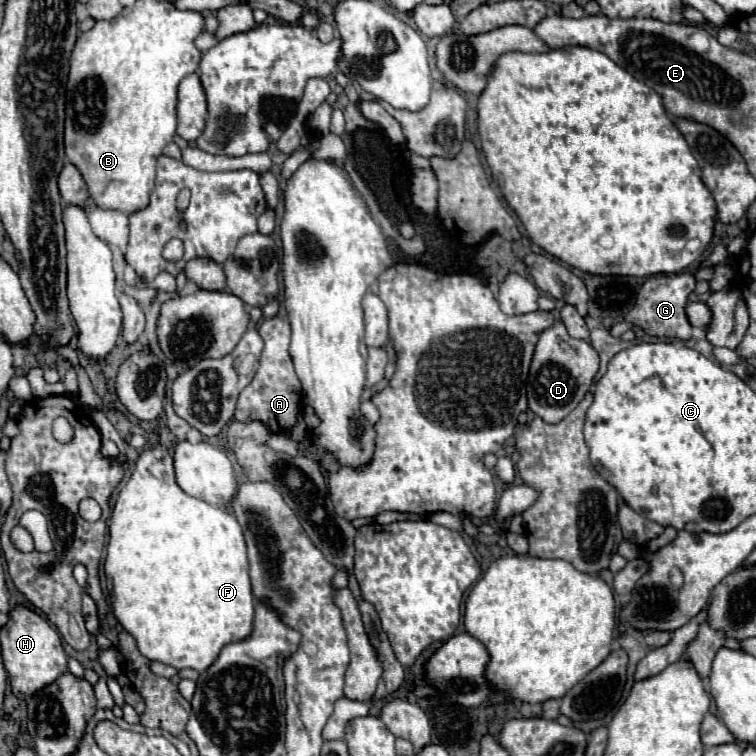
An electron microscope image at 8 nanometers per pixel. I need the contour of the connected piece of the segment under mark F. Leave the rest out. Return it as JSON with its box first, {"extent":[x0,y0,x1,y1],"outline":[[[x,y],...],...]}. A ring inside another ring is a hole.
{"extent":[104,443,254,671],"outline":[[[156,443],[150,445],[148,449],[144,449],[136,461],[136,467],[128,479],[128,483],[120,489],[112,517],[110,517],[110,539],[108,539],[108,547],[106,547],[106,560],[104,563],[104,573],[106,577],[108,598],[116,619],[122,623],[122,627],[136,639],[136,645],[140,649],[140,653],[144,657],[148,657],[150,661],[160,661],[166,665],[180,669],[196,669],[196,671],[206,671],[216,659],[218,653],[222,651],[224,645],[228,643],[236,643],[242,641],[246,637],[250,637],[252,633],[252,623],[254,623],[254,595],[252,595],[252,583],[250,583],[250,575],[248,575],[248,557],[246,557],[246,541],[244,541],[244,533],[242,527],[238,525],[236,517],[233,515],[231,503],[229,507],[214,507],[202,499],[190,497],[186,495],[178,483],[176,483],[176,475],[174,475],[174,459],[172,459],[172,449]]]}

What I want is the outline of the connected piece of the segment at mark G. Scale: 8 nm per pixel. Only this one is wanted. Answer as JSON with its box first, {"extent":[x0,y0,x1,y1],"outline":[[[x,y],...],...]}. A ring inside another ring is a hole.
{"extent":[624,273,696,341],"outline":[[[676,273],[676,275],[646,279],[638,291],[636,305],[626,313],[624,321],[644,329],[644,333],[652,337],[678,337],[684,341],[690,339],[692,325],[686,317],[686,301],[688,301],[688,295],[694,291],[694,285],[696,285],[696,279],[692,273]]]}

